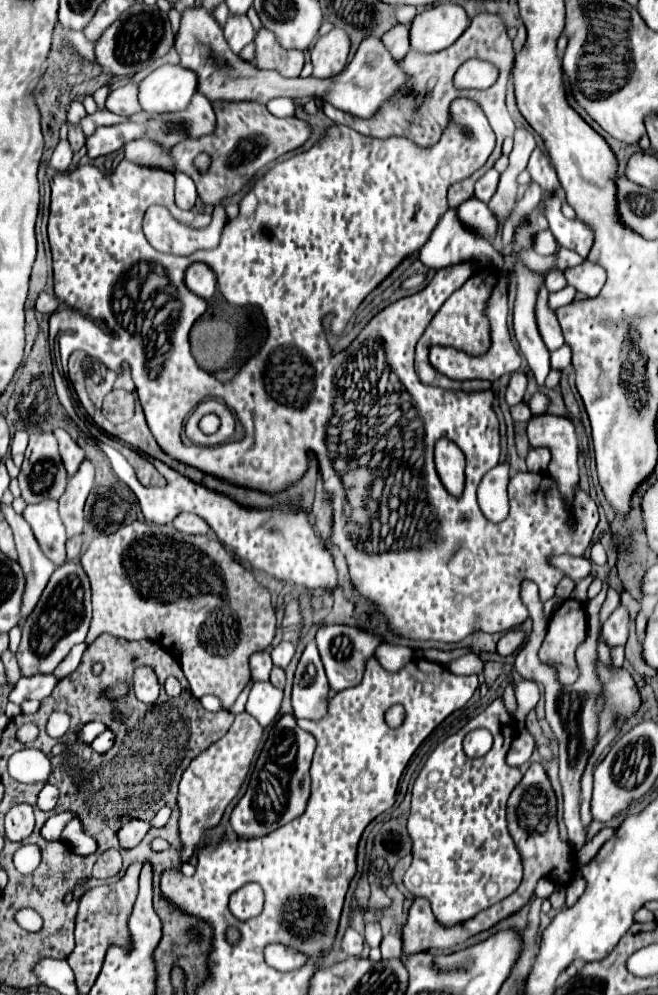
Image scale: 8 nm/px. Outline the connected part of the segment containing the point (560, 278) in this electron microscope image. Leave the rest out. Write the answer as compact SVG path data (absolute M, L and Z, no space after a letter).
M553 268L553 270L547 272L547 276L545 276L545 286L547 286L549 292L561 290L561 288L565 288L565 284L567 284L567 280L565 280L565 276L563 276L563 270Z

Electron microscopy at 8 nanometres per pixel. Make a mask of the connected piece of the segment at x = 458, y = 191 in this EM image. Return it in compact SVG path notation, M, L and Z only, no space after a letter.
M471 178L471 180L463 180L463 182L453 184L453 186L449 188L449 194L447 194L449 204L451 204L451 206L457 206L457 204L469 200L469 198L473 196L473 186L475 186L475 182L477 182L477 180Z

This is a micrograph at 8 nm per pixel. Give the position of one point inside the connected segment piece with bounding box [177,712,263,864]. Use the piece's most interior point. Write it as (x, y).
(214, 778)

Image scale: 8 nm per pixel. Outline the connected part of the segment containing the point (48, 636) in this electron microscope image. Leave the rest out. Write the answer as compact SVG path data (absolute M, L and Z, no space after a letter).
M77 562L61 564L49 578L33 614L23 622L23 638L17 650L17 662L23 676L51 674L69 650L85 642L91 622L91 588L85 570Z

